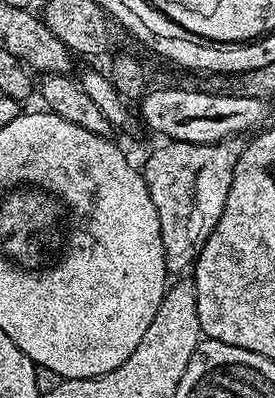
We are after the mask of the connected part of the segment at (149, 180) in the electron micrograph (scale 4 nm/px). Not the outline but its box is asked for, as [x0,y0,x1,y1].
[142,136,246,276]

